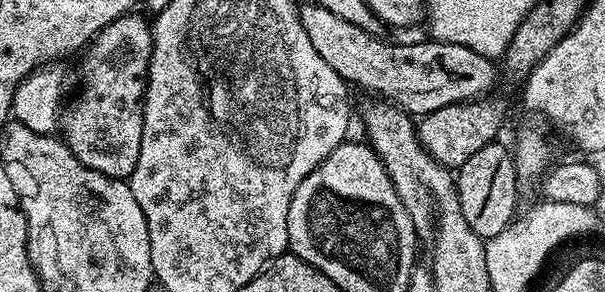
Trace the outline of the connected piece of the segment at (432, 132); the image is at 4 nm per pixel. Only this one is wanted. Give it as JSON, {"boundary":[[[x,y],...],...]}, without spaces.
{"boundary":[[[483,97],[468,103],[444,105],[444,109],[436,109],[432,113],[421,116],[417,124],[418,140],[426,147],[426,152],[437,163],[457,169],[472,157],[472,153],[480,153],[484,145],[495,142],[499,138],[498,130],[506,119],[506,107],[494,97]]]}

